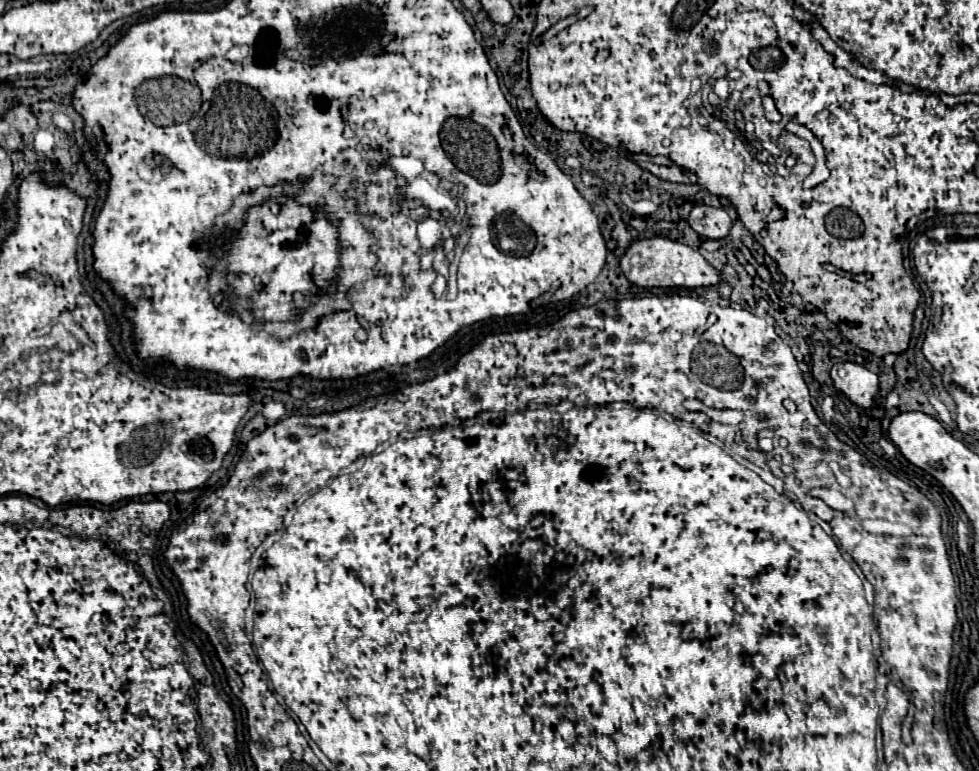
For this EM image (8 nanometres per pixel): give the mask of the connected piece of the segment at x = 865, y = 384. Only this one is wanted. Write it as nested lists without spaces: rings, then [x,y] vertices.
[[[836,363],[830,371],[838,391],[850,397],[860,407],[870,407],[872,397],[878,391],[878,377],[858,363]]]

